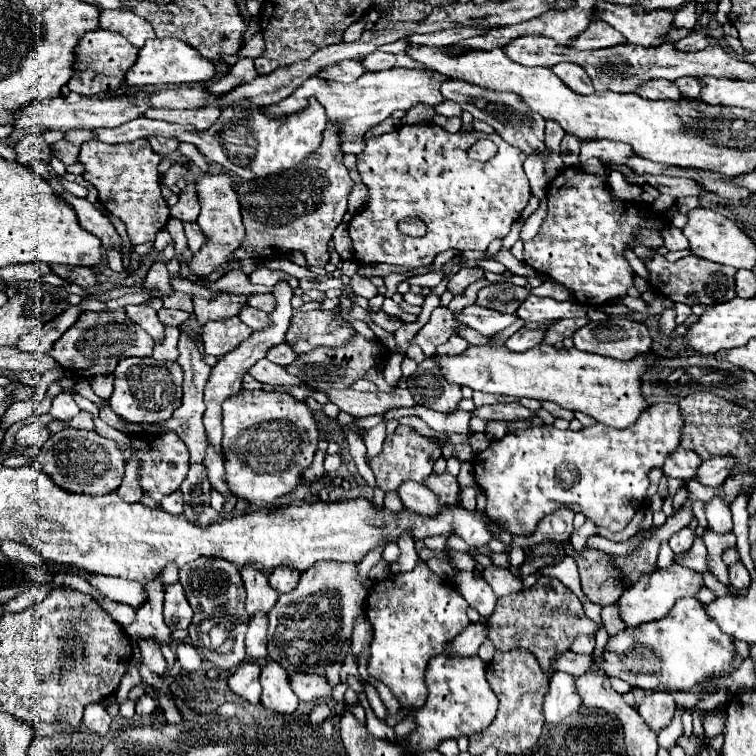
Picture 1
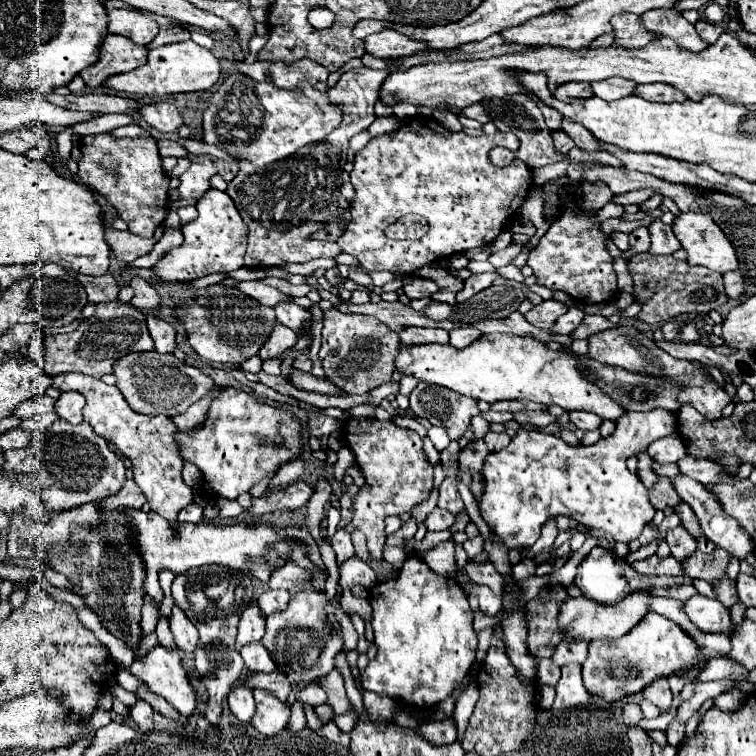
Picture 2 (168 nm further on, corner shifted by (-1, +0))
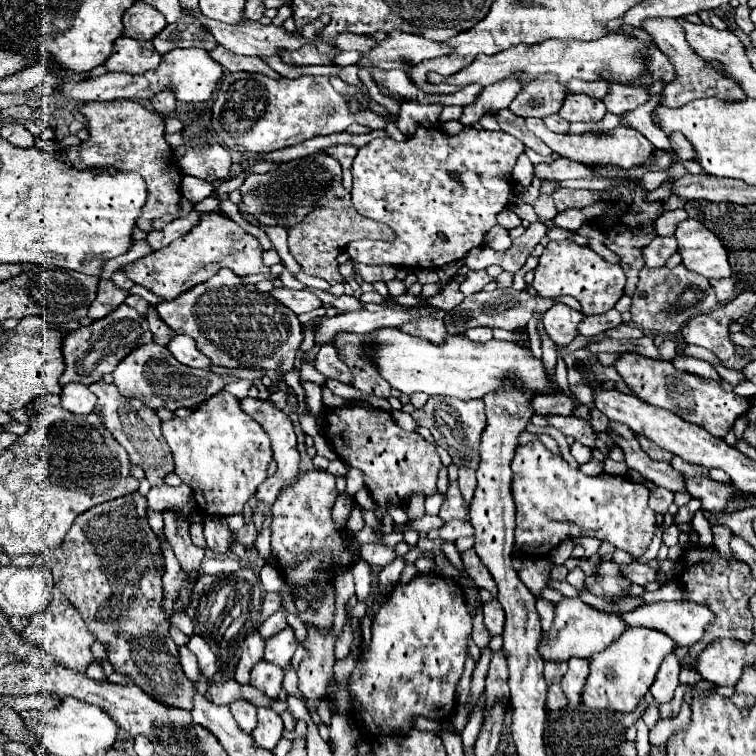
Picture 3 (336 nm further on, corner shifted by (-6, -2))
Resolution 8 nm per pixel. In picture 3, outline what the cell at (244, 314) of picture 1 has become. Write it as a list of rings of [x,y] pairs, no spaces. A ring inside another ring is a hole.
[[[246,397],[240,401],[241,408],[244,408],[252,418],[256,418],[256,422],[260,422],[264,426],[264,430],[268,432],[270,440],[272,440],[272,450],[274,450],[274,460],[278,464],[278,470],[274,476],[266,478],[260,488],[256,490],[256,498],[266,502],[266,504],[274,504],[278,492],[282,488],[288,488],[296,482],[296,478],[300,476],[300,454],[296,448],[296,432],[294,432],[294,424],[288,418],[288,414],[284,414],[280,408],[274,406],[274,402],[270,398],[266,400],[258,400],[258,398]]]

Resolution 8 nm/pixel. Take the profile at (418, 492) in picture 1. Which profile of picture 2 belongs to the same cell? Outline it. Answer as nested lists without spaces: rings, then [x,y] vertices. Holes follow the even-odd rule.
[[[435,508],[425,522],[427,530],[449,530],[453,524],[455,524],[455,514],[441,508]]]

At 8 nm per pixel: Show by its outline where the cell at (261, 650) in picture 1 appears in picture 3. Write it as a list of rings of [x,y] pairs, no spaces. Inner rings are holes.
[[[264,658],[252,668],[250,674],[250,682],[270,698],[278,698],[282,688],[282,678],[284,678],[284,670],[272,662],[266,662]]]

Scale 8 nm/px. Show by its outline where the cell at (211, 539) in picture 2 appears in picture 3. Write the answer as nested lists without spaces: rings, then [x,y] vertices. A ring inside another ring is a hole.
[[[266,564],[260,572],[260,581],[264,591],[276,592],[281,589],[284,584],[282,575],[269,564]]]

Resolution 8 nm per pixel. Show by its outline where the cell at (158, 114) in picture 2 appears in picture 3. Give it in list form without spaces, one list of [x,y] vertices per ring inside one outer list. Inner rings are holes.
[[[164,92],[164,94],[156,94],[156,98],[152,98],[152,106],[158,114],[166,116],[170,112],[176,110],[176,98],[172,98],[172,94]]]

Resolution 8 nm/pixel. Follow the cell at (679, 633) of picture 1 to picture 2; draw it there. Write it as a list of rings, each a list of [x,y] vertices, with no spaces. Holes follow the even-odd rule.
[[[649,612],[635,628],[631,628],[631,632],[627,632],[625,636],[617,638],[617,640],[595,640],[589,644],[589,656],[583,662],[583,684],[587,688],[589,694],[603,698],[605,702],[613,704],[623,700],[625,696],[637,694],[641,692],[645,686],[649,686],[653,680],[669,676],[669,674],[677,674],[683,668],[693,668],[699,662],[699,648],[697,644],[671,620],[667,620],[661,614]]]

